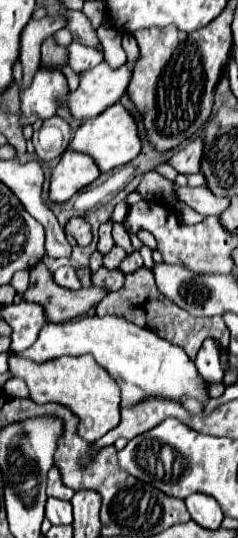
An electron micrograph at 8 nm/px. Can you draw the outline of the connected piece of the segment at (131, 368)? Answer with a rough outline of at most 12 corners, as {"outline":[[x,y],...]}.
{"outline":[[121,315],[43,325],[19,357],[87,353],[145,397],[207,401],[181,347]]}

